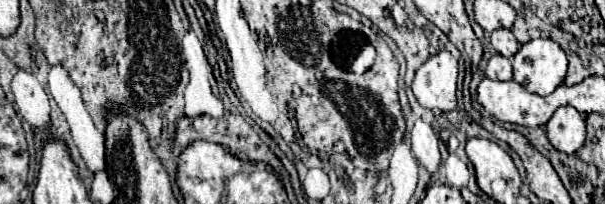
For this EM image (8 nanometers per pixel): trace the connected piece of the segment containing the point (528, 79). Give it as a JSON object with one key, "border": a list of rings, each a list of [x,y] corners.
{"border":[[[535,39],[513,55],[513,79],[535,95],[551,95],[567,75],[567,55],[553,39]]]}

